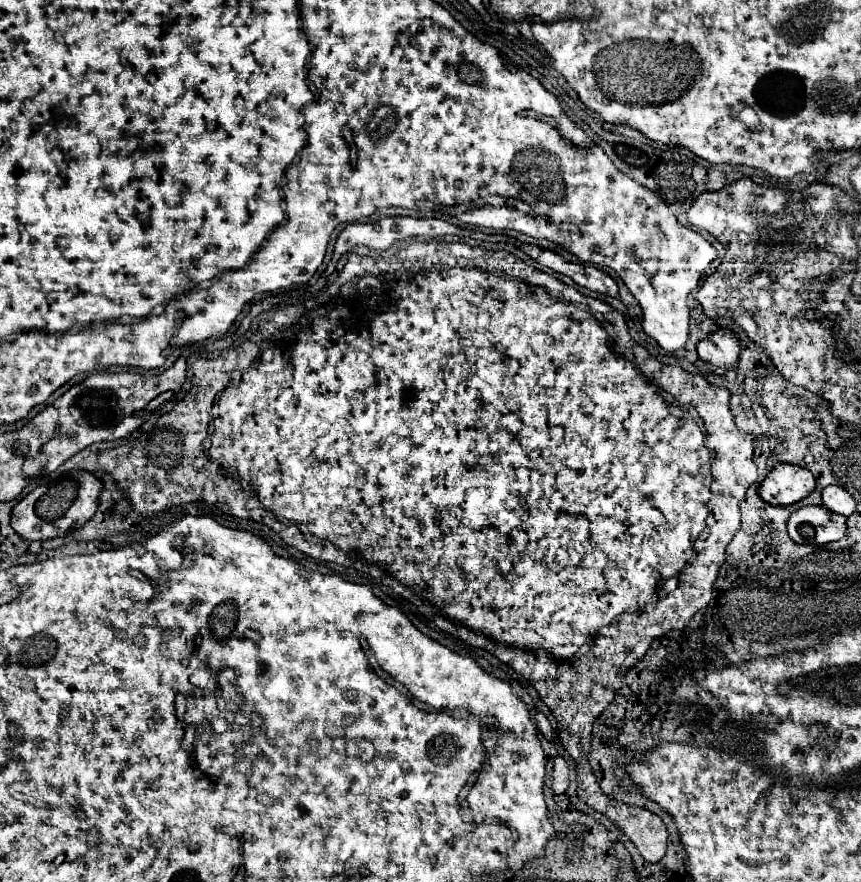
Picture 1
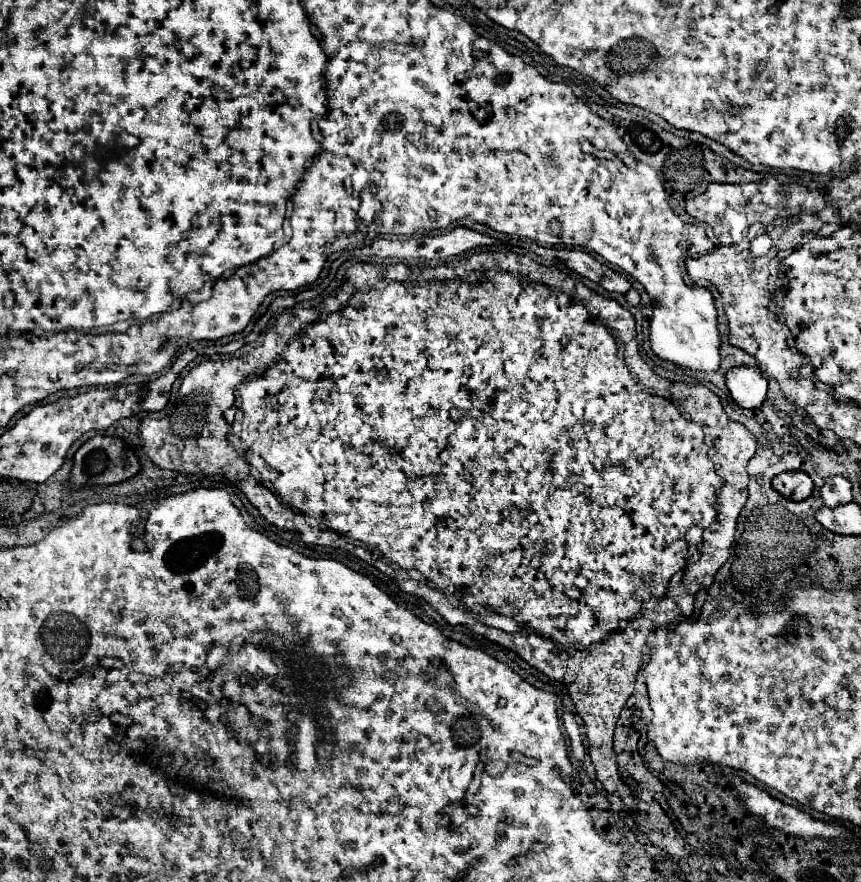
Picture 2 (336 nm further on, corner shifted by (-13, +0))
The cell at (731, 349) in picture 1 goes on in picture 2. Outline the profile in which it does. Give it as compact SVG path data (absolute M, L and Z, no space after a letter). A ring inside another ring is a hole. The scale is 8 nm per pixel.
M735 367L725 373L733 401L743 409L757 409L765 401L767 379L759 367Z

